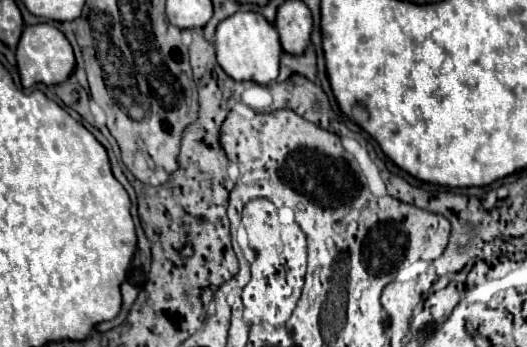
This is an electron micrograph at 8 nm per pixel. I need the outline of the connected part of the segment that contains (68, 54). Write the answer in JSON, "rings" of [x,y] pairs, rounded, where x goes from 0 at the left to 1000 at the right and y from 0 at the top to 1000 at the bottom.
{"rings":[[[66,69],[47,75],[44,104],[32,133],[32,196],[40,213],[40,236],[47,254],[59,254],[66,242],[116,242],[123,236],[139,196],[142,196],[142,161],[131,115],[97,69]]]}

